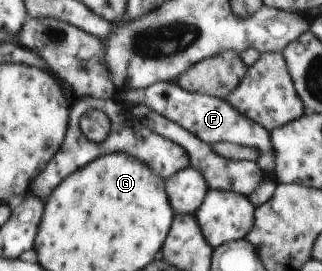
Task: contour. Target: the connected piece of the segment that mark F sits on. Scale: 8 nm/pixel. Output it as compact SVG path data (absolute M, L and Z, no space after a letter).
M169 81L154 83L145 89L118 91L114 100L130 104L132 108L146 105L150 110L183 126L209 145L224 141L255 148L258 151L257 162L260 168L270 179L274 179L276 186L280 184L275 178L275 150L271 141L271 132L260 123L242 114L228 101L210 95L188 92L175 82Z

